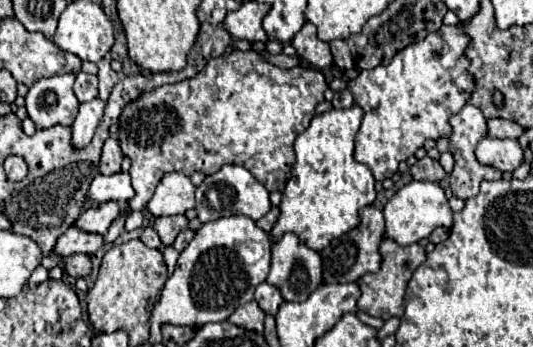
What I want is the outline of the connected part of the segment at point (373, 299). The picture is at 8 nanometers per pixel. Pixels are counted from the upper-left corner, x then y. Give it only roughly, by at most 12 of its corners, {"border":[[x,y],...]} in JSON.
{"border":[[383,239],[383,265],[359,279],[359,311],[401,317],[425,249]]}

